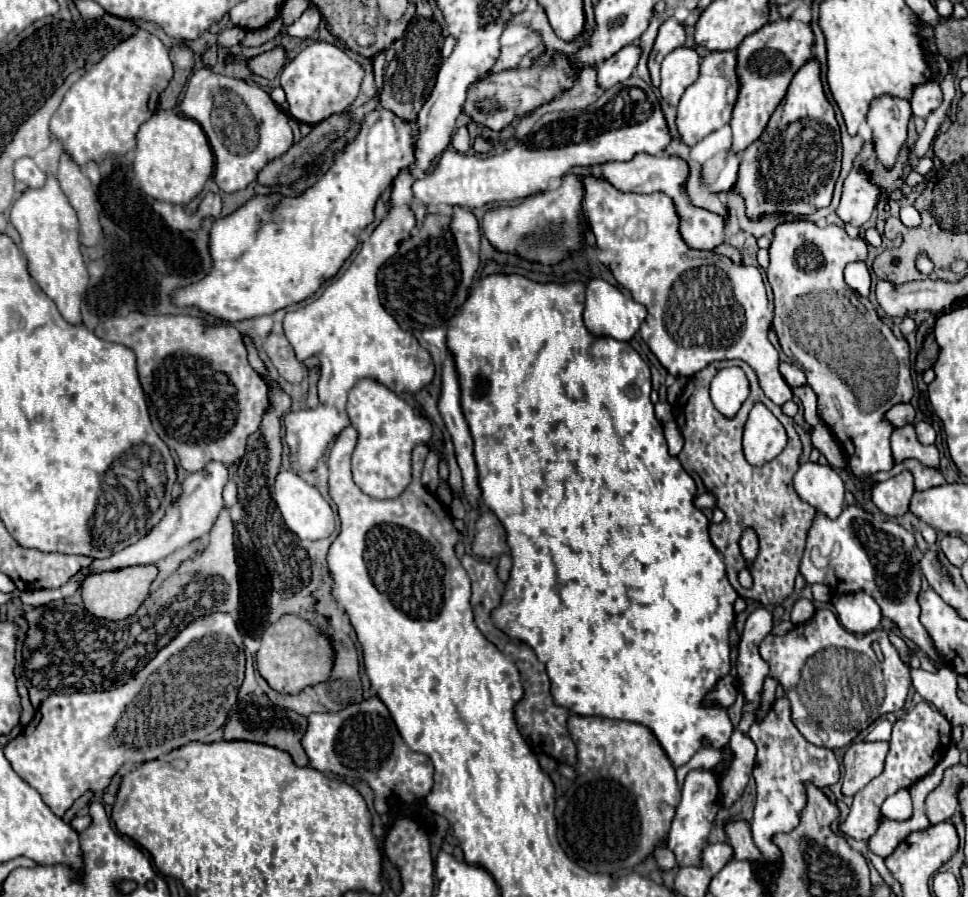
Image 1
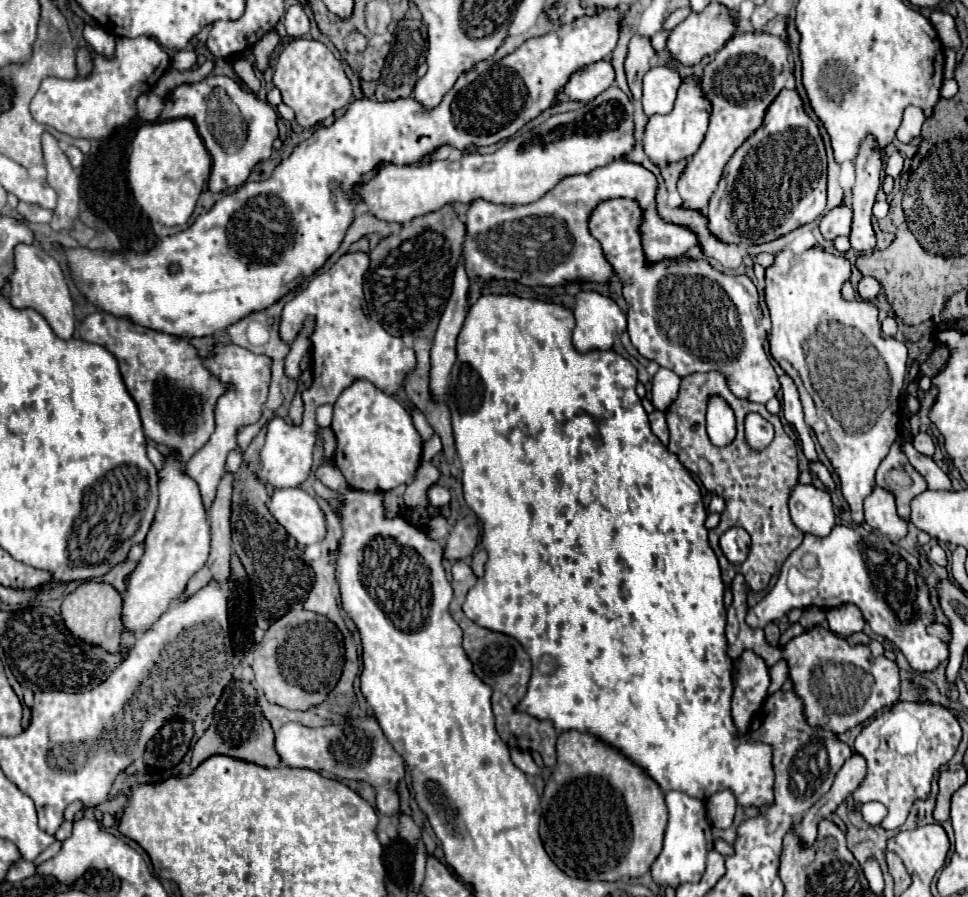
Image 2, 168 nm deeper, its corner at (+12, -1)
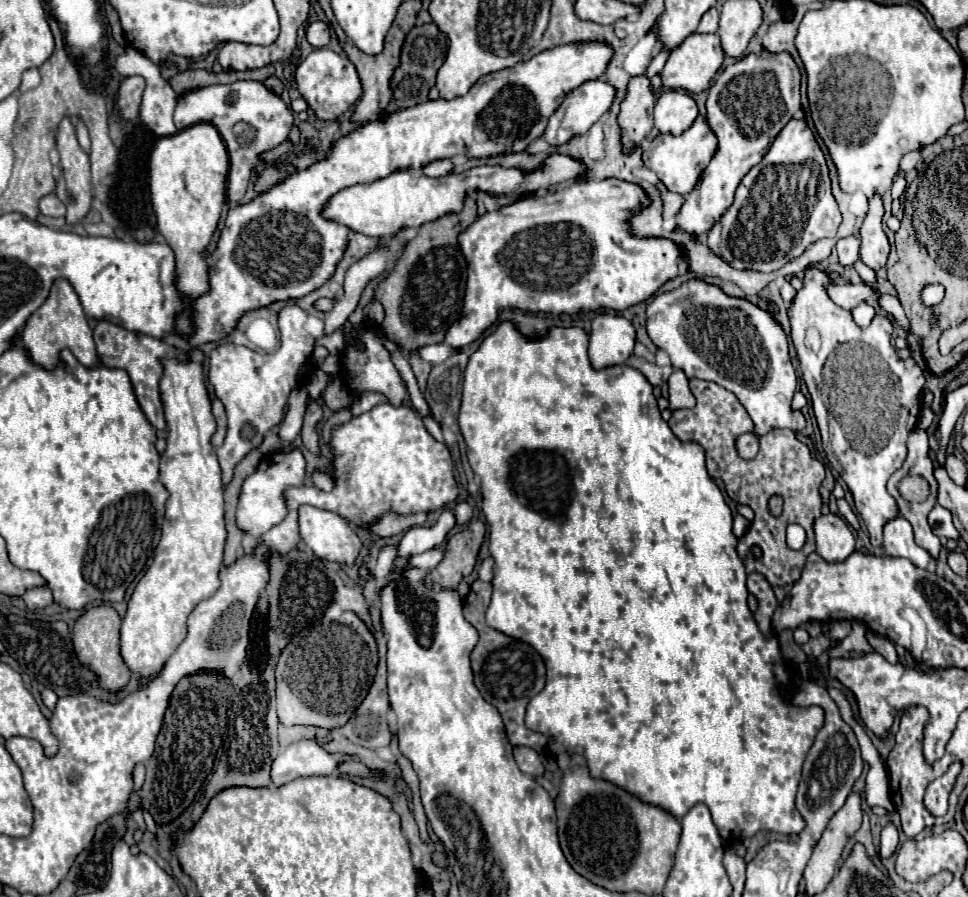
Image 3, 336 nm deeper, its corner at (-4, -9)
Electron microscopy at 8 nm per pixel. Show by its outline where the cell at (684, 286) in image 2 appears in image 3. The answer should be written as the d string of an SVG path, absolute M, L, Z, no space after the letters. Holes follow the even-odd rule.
M694 278L672 292L660 294L658 304L648 304L646 330L656 348L664 350L670 356L672 366L684 370L688 378L710 380L734 392L750 414L750 418L754 420L754 426L756 430L760 430L760 434L766 434L774 428L788 428L798 432L806 426L806 418L802 416L802 412L792 410L792 396L796 392L798 380L788 356L786 334L776 324L776 320L768 316L768 312L756 308L752 302L742 298L730 298L718 286Z

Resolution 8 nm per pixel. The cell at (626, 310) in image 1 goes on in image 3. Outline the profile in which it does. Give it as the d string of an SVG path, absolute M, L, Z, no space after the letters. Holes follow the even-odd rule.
M600 314L592 320L588 354L594 370L624 364L634 344L636 332L626 318Z

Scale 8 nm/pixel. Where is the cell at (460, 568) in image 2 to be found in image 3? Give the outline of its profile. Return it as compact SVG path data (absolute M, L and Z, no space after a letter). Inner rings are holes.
M476 580L470 586L470 594L464 600L464 618L480 634L480 640L478 640L478 644L472 650L472 656L470 656L472 658L474 684L480 690L482 698L498 708L498 712L504 720L510 744L512 746L518 746L518 744L528 746L528 748L534 748L534 750L542 752L548 744L548 738L544 734L532 732L524 726L524 708L530 702L530 698L536 696L546 684L544 662L542 662L540 654L530 644L526 644L522 640L516 640L516 638L510 638L510 636L490 628L490 626L486 626L484 612L490 604L490 596L492 596L492 584Z

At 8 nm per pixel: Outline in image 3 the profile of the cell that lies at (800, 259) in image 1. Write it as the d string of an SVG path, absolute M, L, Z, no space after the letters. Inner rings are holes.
M810 268L806 270L806 276L804 276L804 288L796 294L794 298L794 304L790 308L790 324L792 324L792 342L796 349L797 360L802 360L800 368L802 368L802 378L810 390L810 396L812 396L812 406L814 406L814 414L816 414L816 420L818 420L818 428L820 428L820 434L822 434L822 444L824 444L824 452L826 452L826 458L830 462L830 466L834 470L840 472L840 478L846 482L848 490L852 492L854 496L854 502L856 502L856 510L860 514L860 518L864 520L864 524L868 526L868 532L870 532L870 542L872 546L882 546L882 528L886 522L894 520L900 512L898 512L898 504L896 500L888 494L886 490L886 482L890 478L890 474L894 474L906 460L906 438L908 434L916 428L918 424L918 416L920 416L920 390L924 386L924 374L922 370L918 368L918 364L914 362L914 358L908 358L908 360L900 360L898 354L896 354L896 348L892 346L892 332L894 332L894 326L890 322L890 318L886 316L880 316L876 314L872 324L868 328L860 328L854 320L852 320L852 314L840 306L836 306L832 300L828 300L828 294L824 292L824 286L828 284L828 276L818 270L818 268Z

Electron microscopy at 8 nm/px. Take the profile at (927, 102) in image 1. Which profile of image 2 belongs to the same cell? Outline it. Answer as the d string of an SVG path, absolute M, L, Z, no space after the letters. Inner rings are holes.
M908 106L904 110L904 118L902 118L902 124L900 128L896 130L896 138L904 144L908 144L910 140L914 140L918 134L920 134L920 128L924 124L926 116L924 116L924 110L918 108L918 106Z

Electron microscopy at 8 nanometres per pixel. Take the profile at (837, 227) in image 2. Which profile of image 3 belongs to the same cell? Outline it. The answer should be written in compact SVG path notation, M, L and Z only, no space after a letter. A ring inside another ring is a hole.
M848 236L848 238L838 240L836 248L838 248L840 266L852 266L858 260L858 246L860 246L860 242L854 236Z

